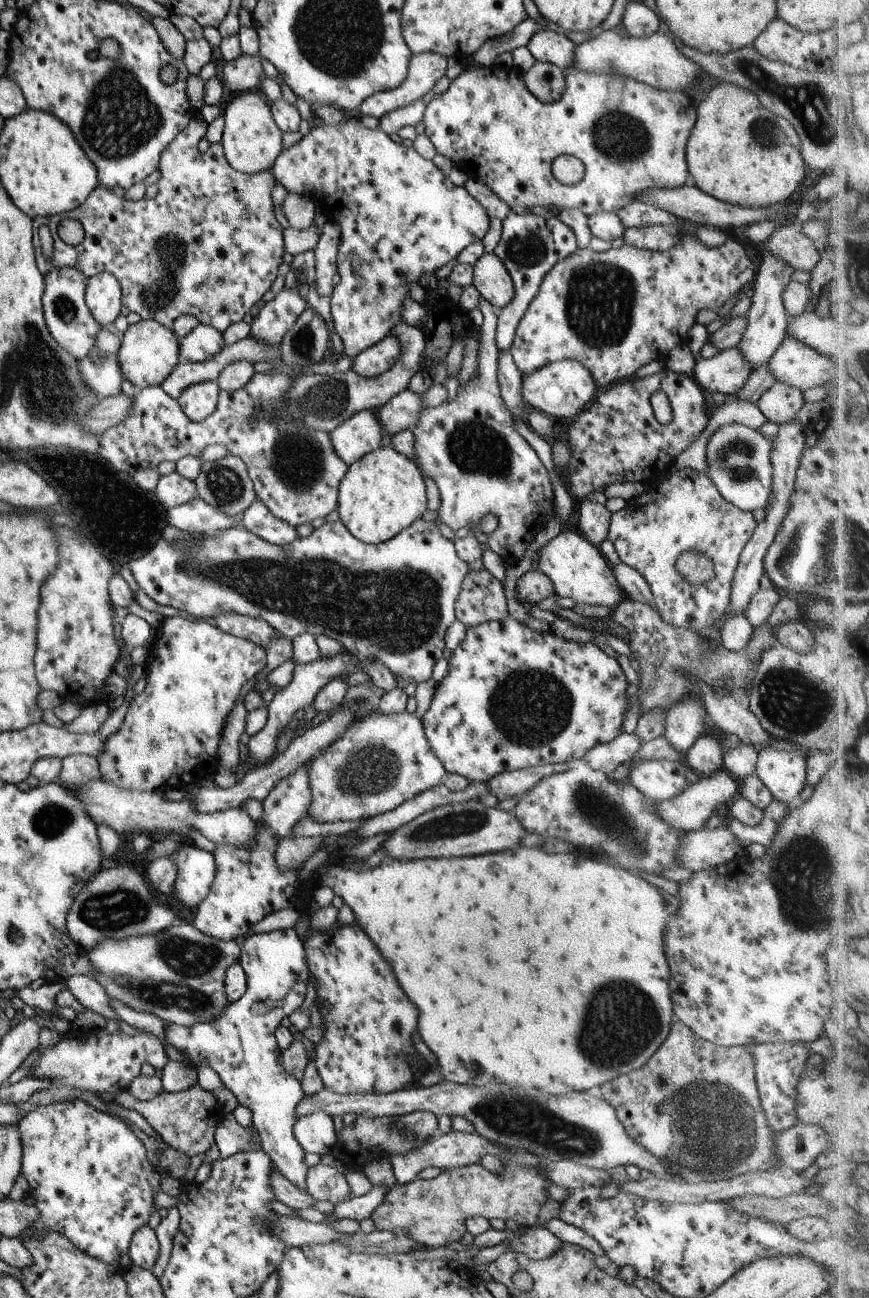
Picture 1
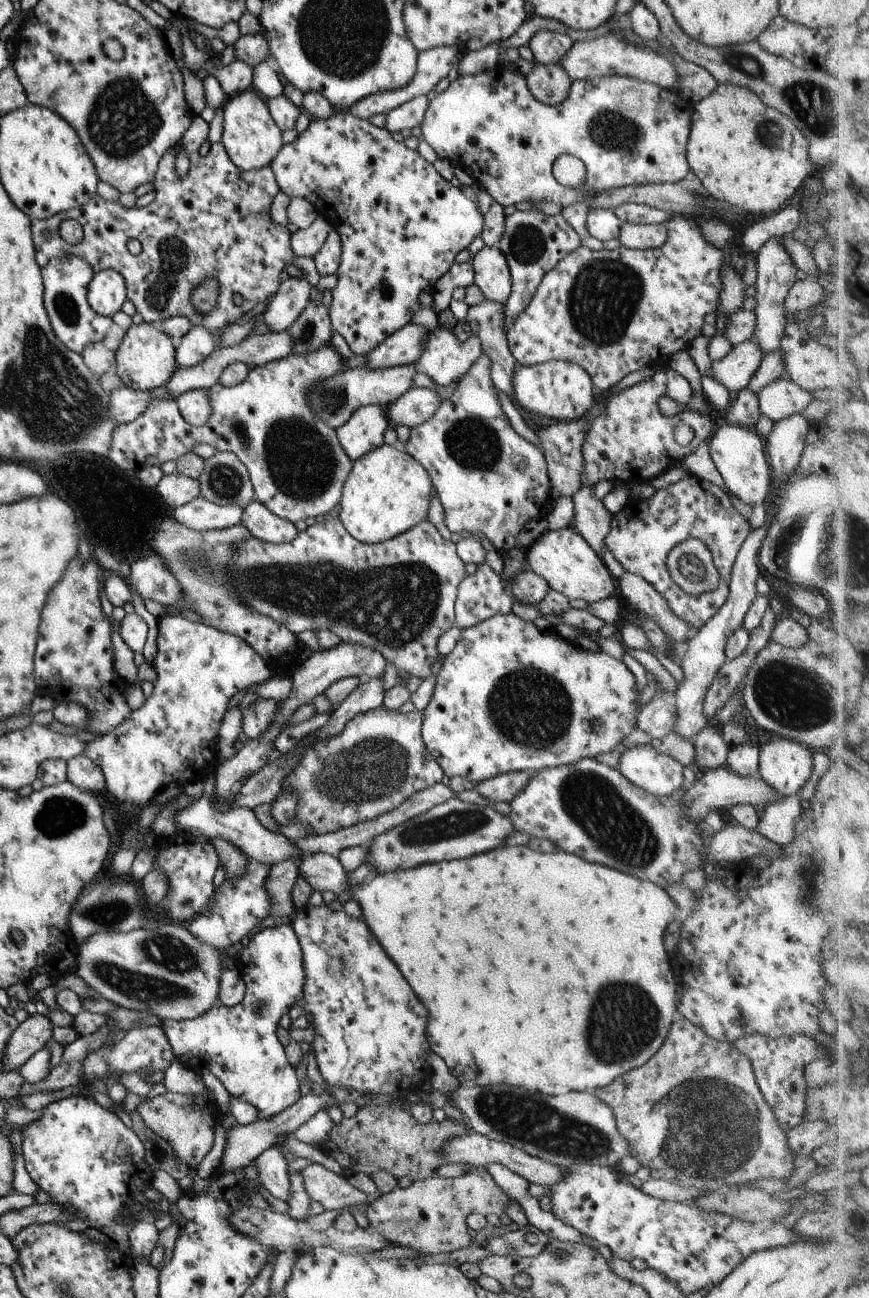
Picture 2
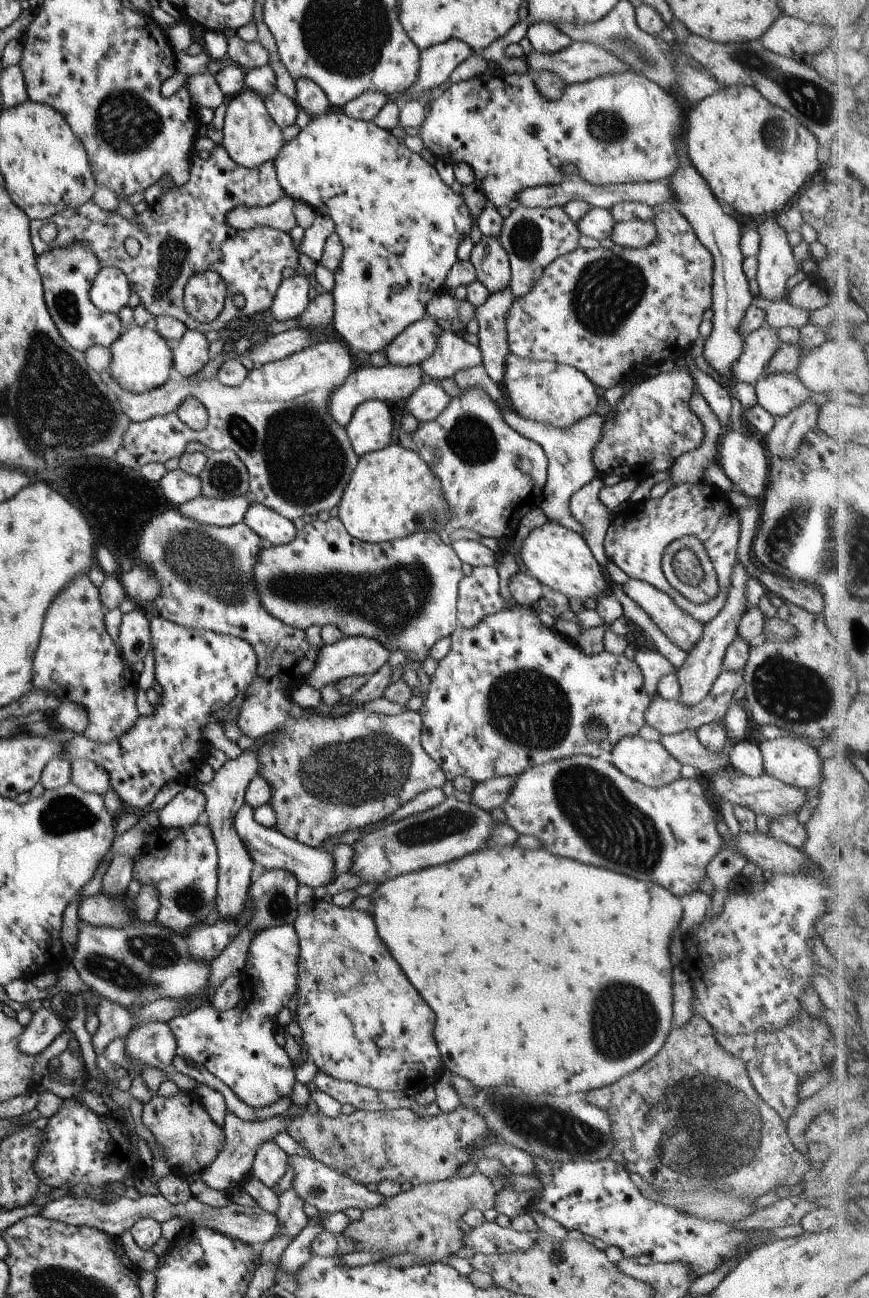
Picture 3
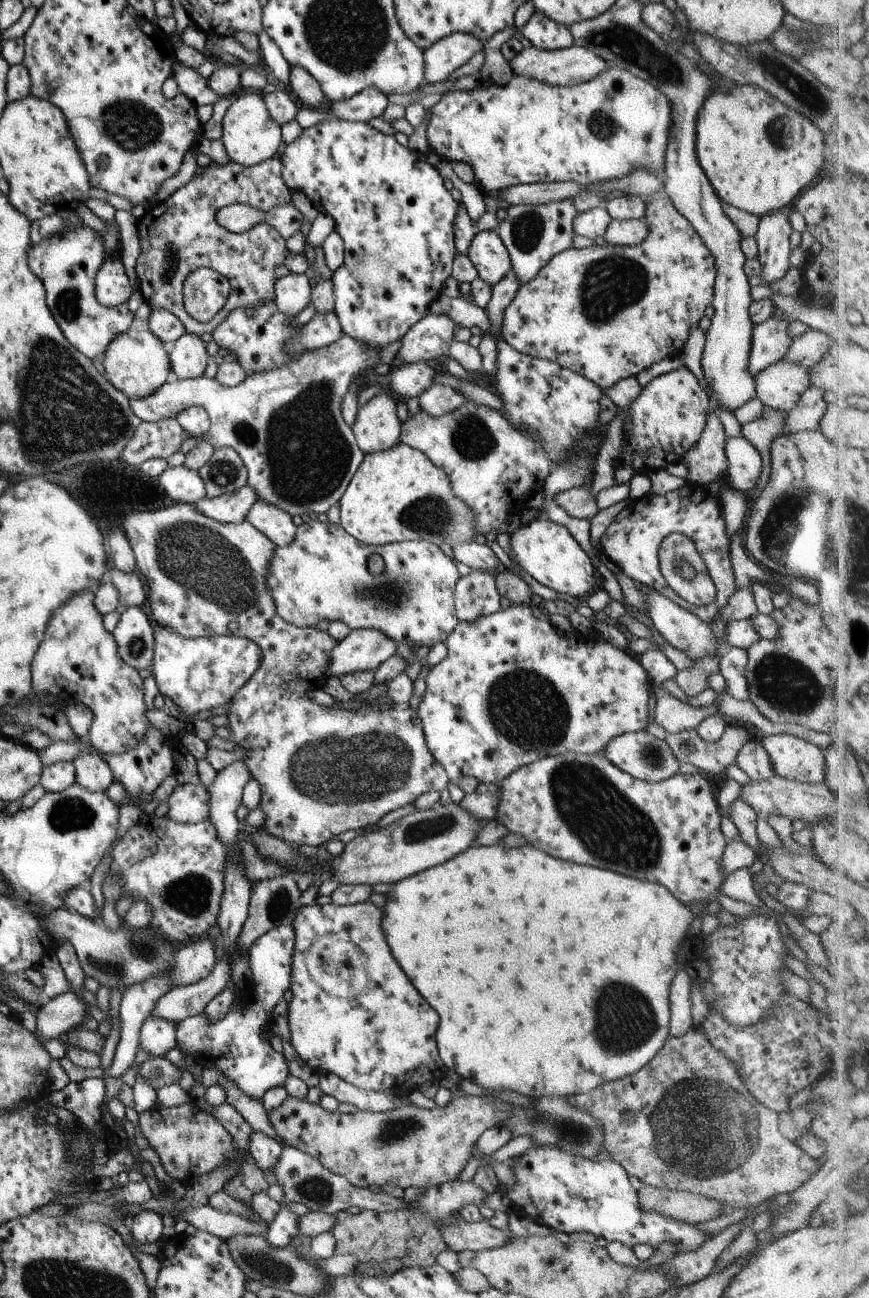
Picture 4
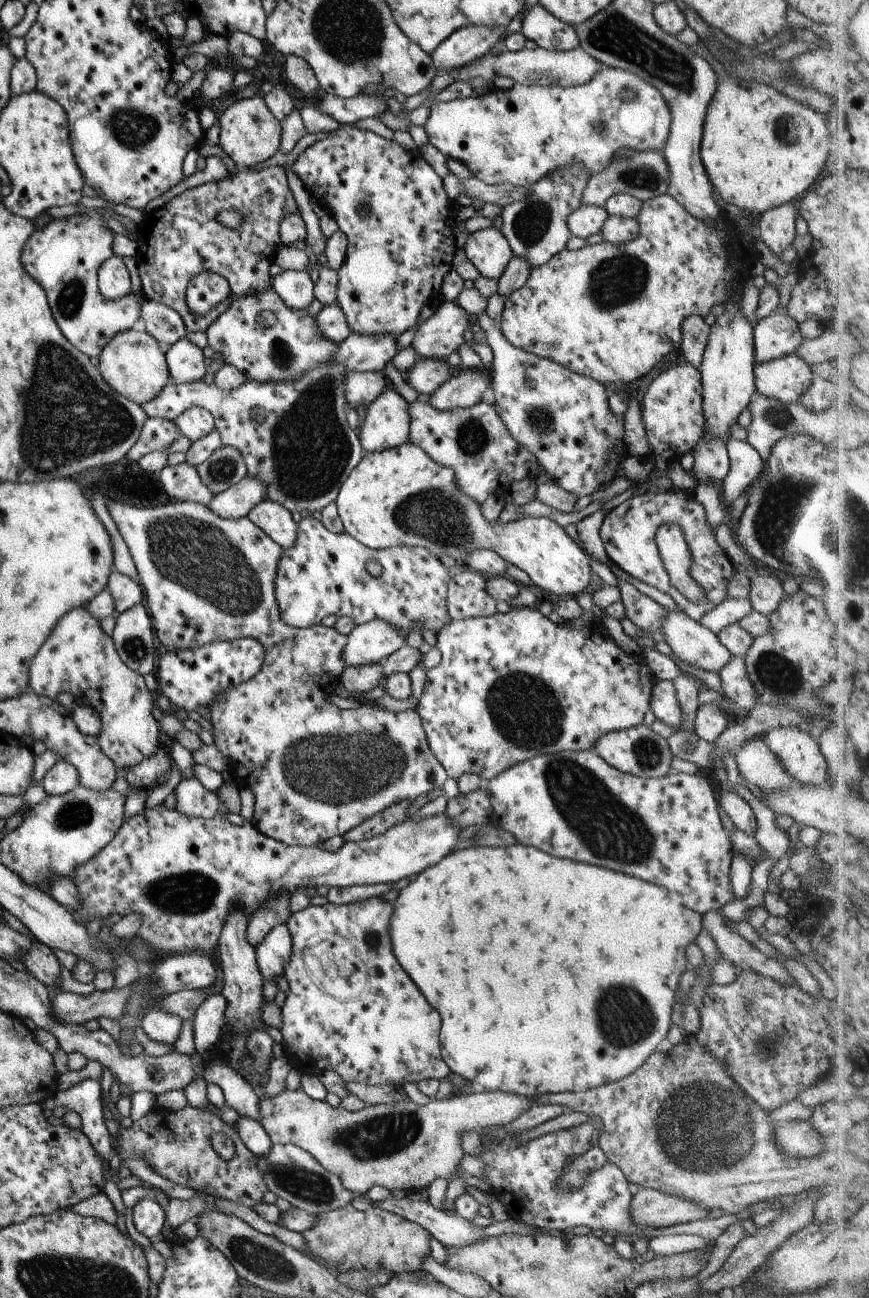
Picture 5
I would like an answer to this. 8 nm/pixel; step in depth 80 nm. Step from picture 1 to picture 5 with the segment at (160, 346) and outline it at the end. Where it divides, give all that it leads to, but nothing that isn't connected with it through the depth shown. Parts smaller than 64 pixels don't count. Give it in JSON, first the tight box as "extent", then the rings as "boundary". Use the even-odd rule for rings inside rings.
{"extent":[97,329,170,405],"boundary":[[[127,329],[114,334],[97,357],[101,378],[117,394],[138,405],[155,398],[170,378],[164,353],[159,350],[156,340],[147,334],[147,331]]]}

